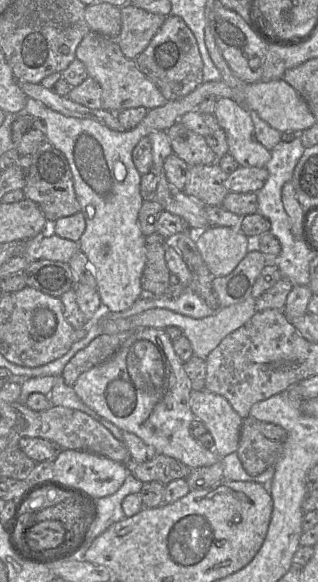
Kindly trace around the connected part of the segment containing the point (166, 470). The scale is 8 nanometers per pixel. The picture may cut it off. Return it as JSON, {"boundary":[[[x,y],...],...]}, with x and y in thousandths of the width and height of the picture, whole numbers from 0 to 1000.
{"boundary":[[[491,780],[465,794],[409,794],[399,799],[406,813],[447,830],[500,828],[525,833],[544,825],[585,823],[601,804],[572,794],[509,780]]]}

